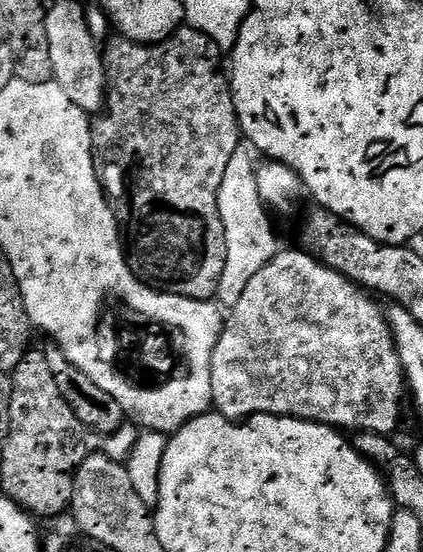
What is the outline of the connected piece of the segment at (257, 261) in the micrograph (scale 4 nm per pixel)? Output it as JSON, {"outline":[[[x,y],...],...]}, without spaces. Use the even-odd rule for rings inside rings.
{"outline":[[[241,147],[234,151],[234,156],[226,167],[226,175],[222,175],[222,187],[218,195],[218,211],[222,215],[222,227],[226,231],[226,267],[222,271],[222,279],[218,283],[216,297],[219,304],[231,307],[242,299],[250,279],[276,258],[276,233],[268,219],[266,203],[261,200],[256,183],[258,161],[255,161],[253,150]]]}

